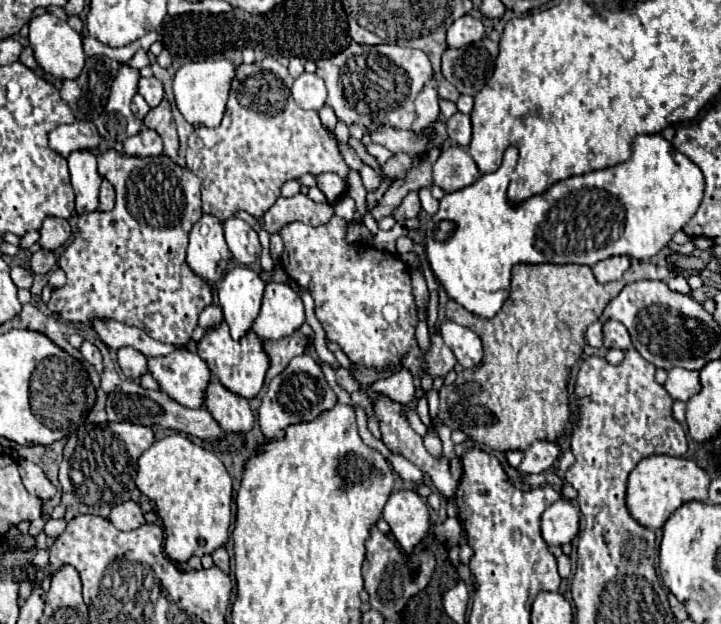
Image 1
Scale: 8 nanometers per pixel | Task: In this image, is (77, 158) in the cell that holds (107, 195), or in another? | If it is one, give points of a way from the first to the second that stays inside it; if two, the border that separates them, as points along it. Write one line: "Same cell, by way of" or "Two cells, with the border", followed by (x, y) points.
Two cells, with the border (98, 211), (97, 208), (99, 205), (99, 190), (101, 187), (102, 178)

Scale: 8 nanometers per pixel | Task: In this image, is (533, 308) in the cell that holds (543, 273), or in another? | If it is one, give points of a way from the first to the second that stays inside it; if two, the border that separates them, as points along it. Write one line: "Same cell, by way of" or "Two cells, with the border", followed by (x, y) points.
Same cell, by way of (534, 288)

